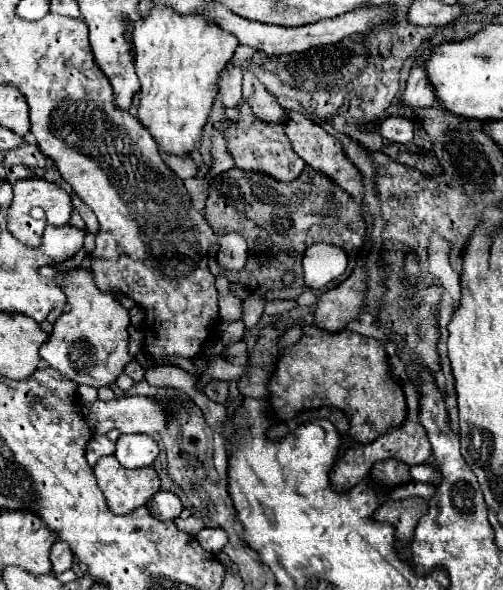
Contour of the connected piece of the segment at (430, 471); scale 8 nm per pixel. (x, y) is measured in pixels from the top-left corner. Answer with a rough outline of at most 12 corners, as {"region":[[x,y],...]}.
{"region":[[412,466],[412,482],[438,484],[440,474],[432,466]]}

